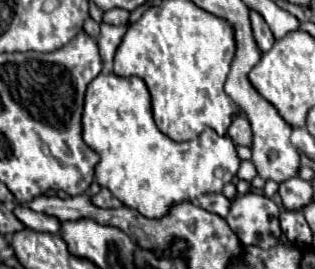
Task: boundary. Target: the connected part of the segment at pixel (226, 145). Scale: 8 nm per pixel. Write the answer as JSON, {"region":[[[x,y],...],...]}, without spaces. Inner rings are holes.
{"region":[[[99,73],[85,91],[83,105],[83,139],[85,143],[99,153],[99,163],[95,165],[95,181],[101,187],[107,187],[123,205],[141,211],[141,215],[151,217],[161,215],[169,203],[179,203],[181,199],[195,201],[201,193],[221,193],[223,185],[229,183],[239,169],[239,157],[235,153],[235,145],[229,137],[217,135],[213,129],[205,129],[197,139],[175,143],[167,135],[163,135],[151,113],[151,99],[145,87],[145,81],[139,77],[117,77],[115,73]]]}

